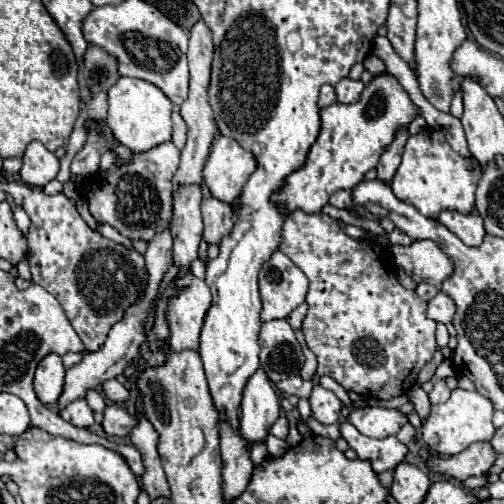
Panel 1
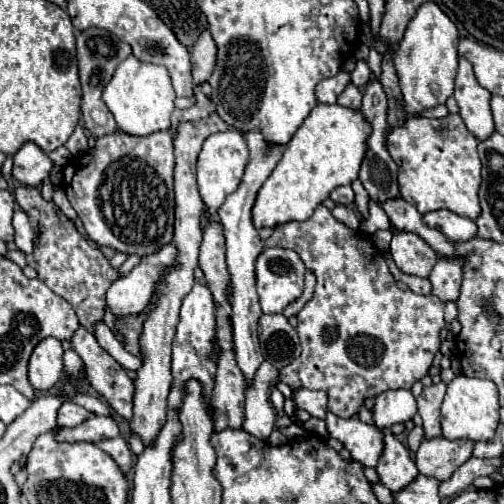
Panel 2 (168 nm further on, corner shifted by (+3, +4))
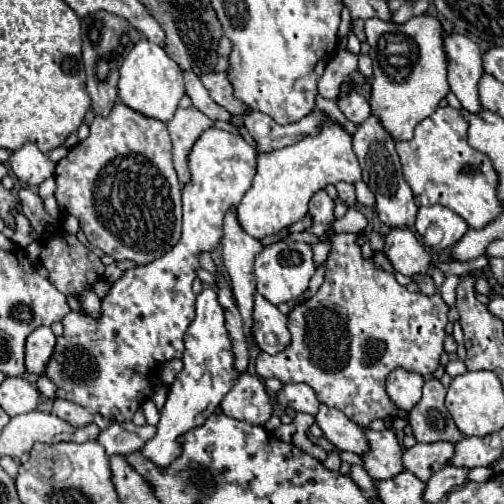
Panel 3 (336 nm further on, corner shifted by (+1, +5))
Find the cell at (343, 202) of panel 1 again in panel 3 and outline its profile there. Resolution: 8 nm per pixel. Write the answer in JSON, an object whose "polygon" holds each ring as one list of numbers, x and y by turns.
{"polygon":[[339,181,337,185,337,195,339,195,339,199,343,201,343,203,347,203,347,205,355,205,355,189,353,189,353,185,351,183,345,183,345,181]]}

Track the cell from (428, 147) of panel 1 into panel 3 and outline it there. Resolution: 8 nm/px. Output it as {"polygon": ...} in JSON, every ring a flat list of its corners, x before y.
{"polygon":[[439,107,427,119,417,123,415,137,405,143,397,143,397,153,403,167,403,177,415,193,415,203,421,205,445,205,455,211,469,229,483,229,503,213,503,201,497,197,499,175,493,169,491,159,469,147,467,123,453,107]]}

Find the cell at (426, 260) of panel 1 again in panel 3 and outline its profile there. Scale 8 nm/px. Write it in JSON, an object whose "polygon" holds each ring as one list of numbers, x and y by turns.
{"polygon":[[391,229,385,235,385,249,383,253,391,261,393,269,403,275,417,275,425,273,431,265,429,251,421,245,417,235,411,229]]}

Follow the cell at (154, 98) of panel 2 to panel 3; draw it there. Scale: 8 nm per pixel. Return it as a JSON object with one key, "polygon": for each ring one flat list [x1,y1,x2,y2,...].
{"polygon":[[141,39,121,65,119,99,127,107,133,107,135,111,141,111,143,115,149,115,153,119,161,119,163,123,167,123,177,111,177,105,183,93,185,93,185,81,183,81,183,71,179,69,179,65,165,53,161,45]]}

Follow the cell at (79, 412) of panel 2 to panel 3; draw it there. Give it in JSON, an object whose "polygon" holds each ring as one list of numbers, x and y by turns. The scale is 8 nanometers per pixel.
{"polygon":[[57,399,53,403,53,413,57,417,61,417,63,421,67,421,69,425,73,427,85,427,89,423,93,423,93,413,89,413,87,409,79,407,77,403,73,401,63,401,63,399]]}

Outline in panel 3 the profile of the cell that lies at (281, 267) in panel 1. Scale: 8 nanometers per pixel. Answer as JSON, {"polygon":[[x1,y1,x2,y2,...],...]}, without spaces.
{"polygon":[[277,241,265,249,261,249,255,257,255,281,257,291,273,305,289,303,303,295,309,287,309,279,315,273,313,263,313,247,307,243,289,243,289,241]]}

